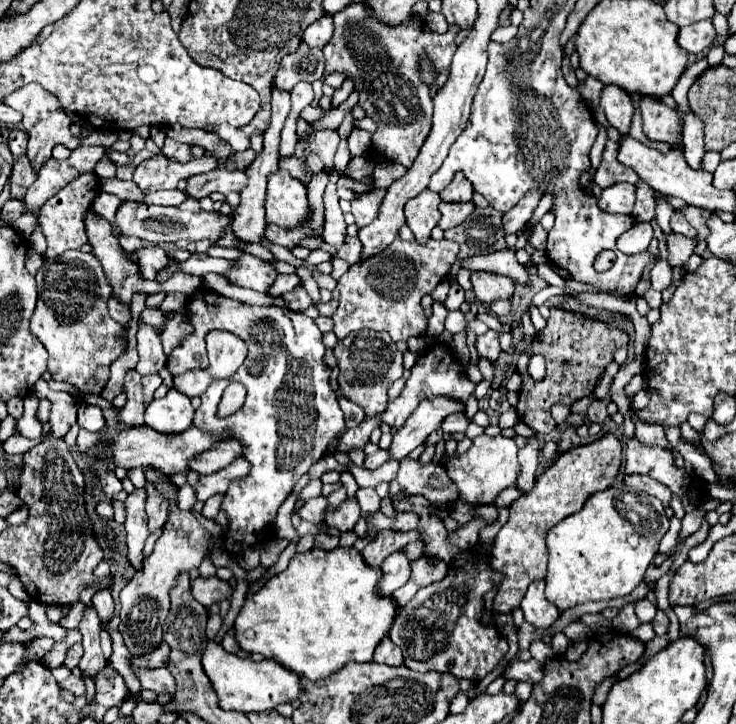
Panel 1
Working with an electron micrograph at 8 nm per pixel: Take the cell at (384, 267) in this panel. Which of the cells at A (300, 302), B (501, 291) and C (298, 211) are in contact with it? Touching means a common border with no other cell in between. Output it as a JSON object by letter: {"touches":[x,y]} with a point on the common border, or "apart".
{"A":"apart","B":"apart","C":"apart"}

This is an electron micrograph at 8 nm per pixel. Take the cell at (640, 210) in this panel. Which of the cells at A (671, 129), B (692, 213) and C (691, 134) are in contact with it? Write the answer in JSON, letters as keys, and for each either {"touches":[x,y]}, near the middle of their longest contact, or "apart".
{"A":"apart","B":"apart","C":"apart"}

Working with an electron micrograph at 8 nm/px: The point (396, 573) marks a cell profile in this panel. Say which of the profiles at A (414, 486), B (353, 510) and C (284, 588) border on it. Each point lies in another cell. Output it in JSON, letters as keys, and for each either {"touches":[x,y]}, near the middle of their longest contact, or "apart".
{"A":"apart","B":"apart","C":{"touches":[377,585]}}

